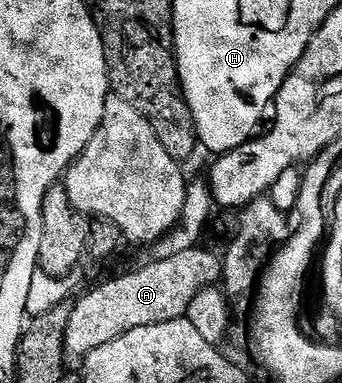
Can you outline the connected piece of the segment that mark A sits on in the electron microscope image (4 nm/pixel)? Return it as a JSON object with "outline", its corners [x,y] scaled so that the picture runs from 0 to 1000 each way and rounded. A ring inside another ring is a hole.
{"outline":[[[550,640],[541,655],[515,655],[459,687],[433,687],[401,708],[374,708],[365,718],[339,718],[307,739],[284,744],[272,760],[257,760],[234,783],[211,791],[205,838],[193,849],[193,880],[187,883],[187,914],[202,930],[243,932],[287,911],[287,901],[310,901],[310,890],[333,890],[380,859],[404,859],[415,849],[462,849],[485,838],[509,838],[547,825],[556,786],[591,752],[632,744],[649,728],[649,676],[640,663],[620,655],[594,655],[585,640]]]}

